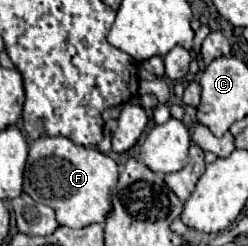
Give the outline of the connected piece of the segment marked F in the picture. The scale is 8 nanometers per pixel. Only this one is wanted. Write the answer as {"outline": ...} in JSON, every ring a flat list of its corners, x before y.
{"outline":[[39,137,37,141,33,141,29,145,29,157,27,157,23,177,25,177,23,191,29,197,33,197,37,203,49,205,55,211,59,225,65,225,71,229,81,229,91,223,103,223,105,217,109,215,111,189,117,185,119,167,109,155,101,153,97,147,83,147,83,145,73,143,67,137]]}

